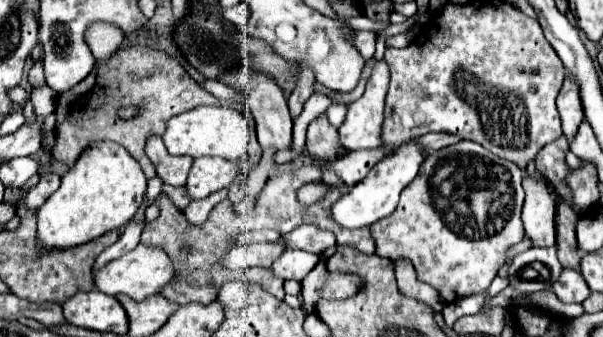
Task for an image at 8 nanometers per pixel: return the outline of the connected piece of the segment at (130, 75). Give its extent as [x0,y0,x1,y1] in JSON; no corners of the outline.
[52,46,220,180]

